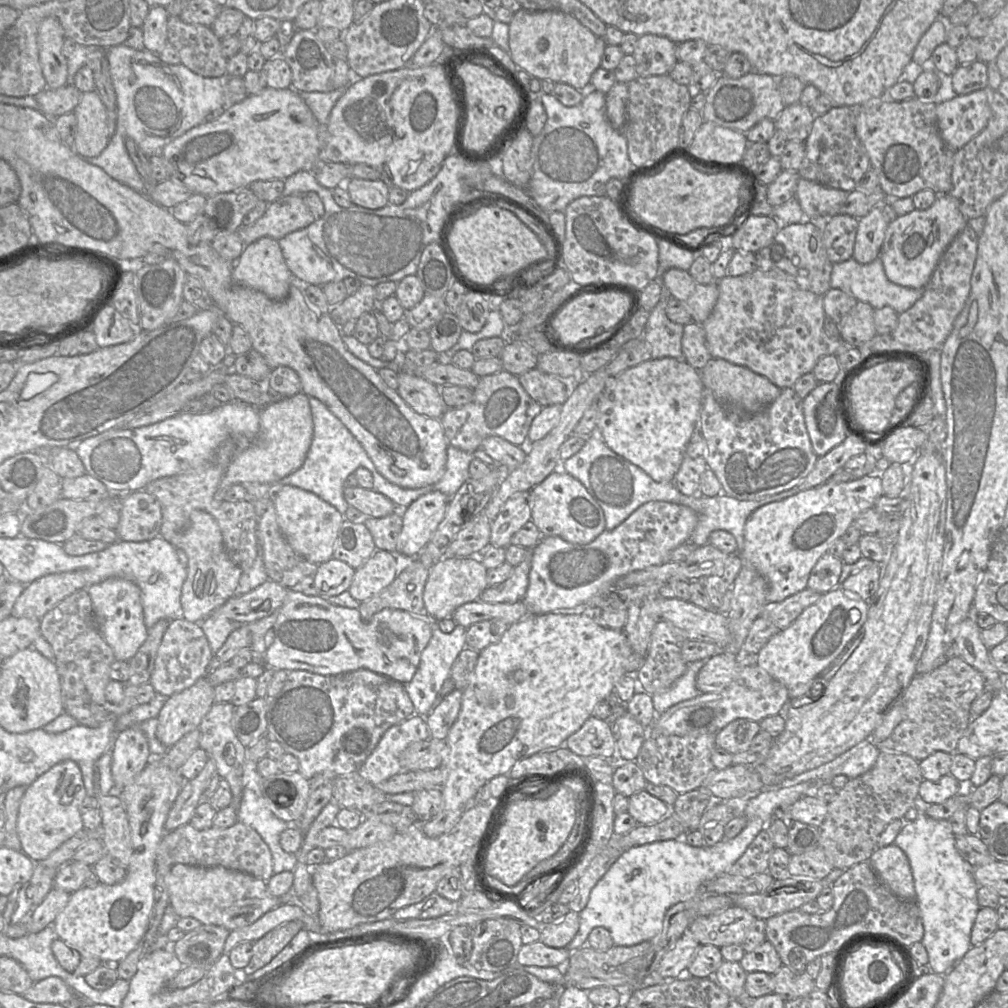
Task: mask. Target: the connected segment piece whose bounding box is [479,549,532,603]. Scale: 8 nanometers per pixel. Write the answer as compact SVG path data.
M527 549L524 559L513 567L512 574L504 582L487 587L479 597L486 603L515 603L522 601L529 584L532 549Z

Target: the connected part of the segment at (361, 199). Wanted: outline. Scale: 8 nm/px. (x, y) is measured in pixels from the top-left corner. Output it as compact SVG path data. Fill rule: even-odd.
M350 178L345 182L345 187L355 205L379 209L389 204L390 185L382 179Z

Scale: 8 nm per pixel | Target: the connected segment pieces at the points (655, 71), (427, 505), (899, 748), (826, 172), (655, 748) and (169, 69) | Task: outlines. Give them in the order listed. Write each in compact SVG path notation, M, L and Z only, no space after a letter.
M644 34L638 37L632 54L635 59L635 71L639 77L668 74L678 62L677 44L667 37Z
M433 491L420 496L407 508L398 509L402 515L402 530L394 554L416 557L443 520L450 498L440 491Z
M960 656L947 660L931 672L915 675L898 699L904 706L901 722L891 735L875 743L880 752L907 754L922 761L935 752L955 753L959 739L971 722L972 702L985 690L985 679Z
M835 106L827 113L815 116L811 132L805 140L805 157L798 169L801 178L846 192L856 188L871 168L869 156L855 132L857 109L859 107Z
M647 732L635 762L647 782L669 786L680 794L701 787L709 773L715 769L711 761L711 753L715 747L715 734L677 736Z
M125 44L109 48L78 45L77 49L67 58L67 84L74 85L74 77L77 71L81 67L88 65L88 62L90 62L90 54L95 49L104 49L109 62L112 83L117 97L117 128L115 134L111 137L109 144L99 156L84 159L89 163L102 168L109 176L118 182L132 188L136 192L147 194L148 185L138 173L129 156L125 146L125 138L132 138L142 152L149 158L154 155L161 155L163 148L167 144L180 137L193 127L205 122L207 114L211 111L222 108L224 103L225 87L230 76L228 74L220 77L200 76L192 72L182 63L177 65L167 64L163 62L156 53L148 50L139 51Z

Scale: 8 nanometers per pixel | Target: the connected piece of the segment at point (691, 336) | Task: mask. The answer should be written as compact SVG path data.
M693 321L684 325L682 352L684 360L696 370L702 369L712 359L702 325Z

